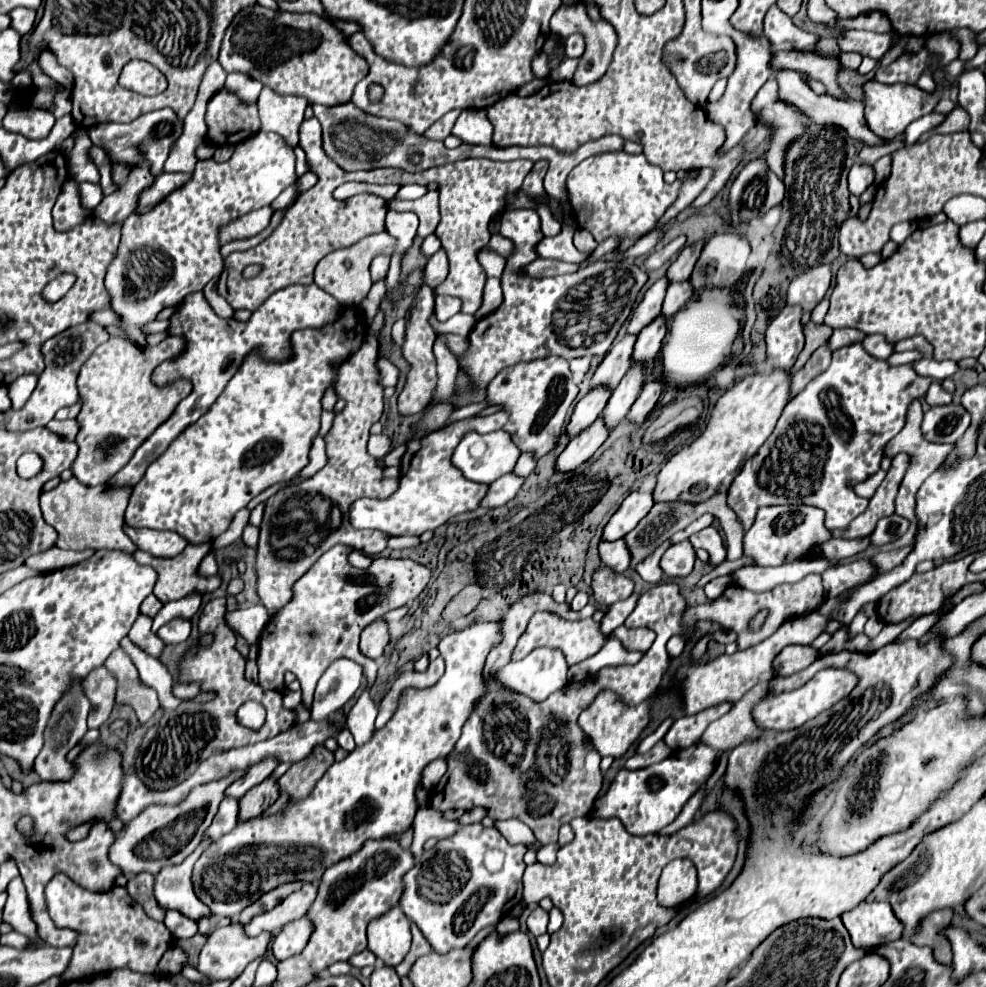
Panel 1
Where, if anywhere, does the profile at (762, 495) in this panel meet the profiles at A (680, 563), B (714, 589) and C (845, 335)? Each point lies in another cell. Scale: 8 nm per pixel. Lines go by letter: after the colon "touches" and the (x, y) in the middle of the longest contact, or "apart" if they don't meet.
A: apart
B: apart
C: touches (846, 346)

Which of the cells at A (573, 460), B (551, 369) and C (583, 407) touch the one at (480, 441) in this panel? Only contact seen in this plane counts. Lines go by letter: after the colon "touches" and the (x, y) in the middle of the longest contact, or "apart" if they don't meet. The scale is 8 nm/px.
A: apart
B: touches (512, 439)
C: apart

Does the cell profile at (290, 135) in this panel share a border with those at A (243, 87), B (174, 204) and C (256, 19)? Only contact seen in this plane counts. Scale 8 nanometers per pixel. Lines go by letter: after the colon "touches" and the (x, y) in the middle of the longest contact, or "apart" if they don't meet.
A: touches (259, 94)
B: touches (280, 136)
C: touches (284, 94)

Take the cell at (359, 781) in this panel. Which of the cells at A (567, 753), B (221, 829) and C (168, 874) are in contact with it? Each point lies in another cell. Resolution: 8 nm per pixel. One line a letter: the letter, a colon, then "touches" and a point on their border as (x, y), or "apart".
A: touches (484, 687)
B: touches (227, 833)
C: touches (193, 883)

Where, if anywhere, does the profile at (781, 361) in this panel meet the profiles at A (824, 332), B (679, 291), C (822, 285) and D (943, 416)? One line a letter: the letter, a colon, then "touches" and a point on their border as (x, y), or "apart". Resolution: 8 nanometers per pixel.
A: touches (801, 349)
B: apart
C: touches (796, 305)
D: apart

